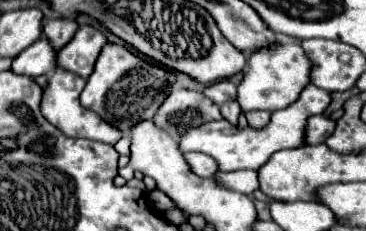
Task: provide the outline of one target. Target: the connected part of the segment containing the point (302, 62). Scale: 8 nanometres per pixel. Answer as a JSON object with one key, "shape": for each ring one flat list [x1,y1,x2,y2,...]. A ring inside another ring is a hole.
{"shape":[[276,44,272,50,260,50,260,54,250,54,250,70,244,74,244,80,238,86,238,102,242,114,250,110,280,110,290,106,300,94,300,88,308,84,308,58,300,50,300,44]]}

